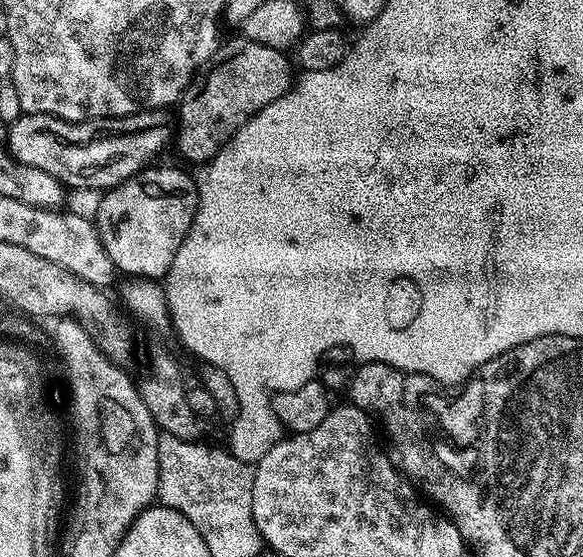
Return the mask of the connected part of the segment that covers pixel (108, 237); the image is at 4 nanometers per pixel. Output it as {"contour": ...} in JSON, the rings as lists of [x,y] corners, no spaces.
{"contour":[[[149,165],[143,171],[119,183],[117,187],[105,190],[96,207],[94,226],[100,239],[104,242],[106,253],[110,257],[113,268],[125,276],[142,275],[146,279],[159,280],[167,276],[170,265],[174,261],[174,253],[178,253],[178,245],[182,245],[184,232],[190,229],[192,218],[196,212],[196,181],[191,174],[179,171],[176,167],[156,167]]]}

